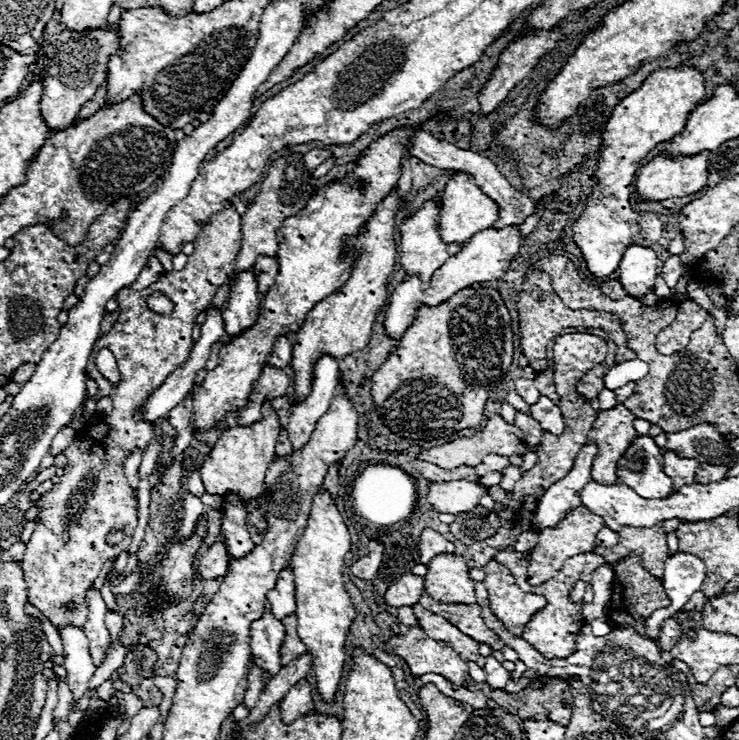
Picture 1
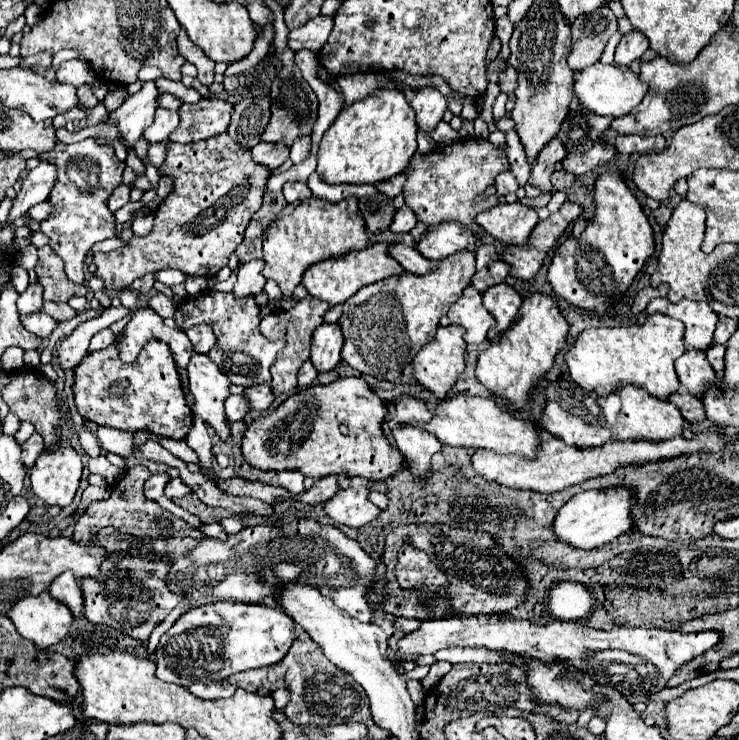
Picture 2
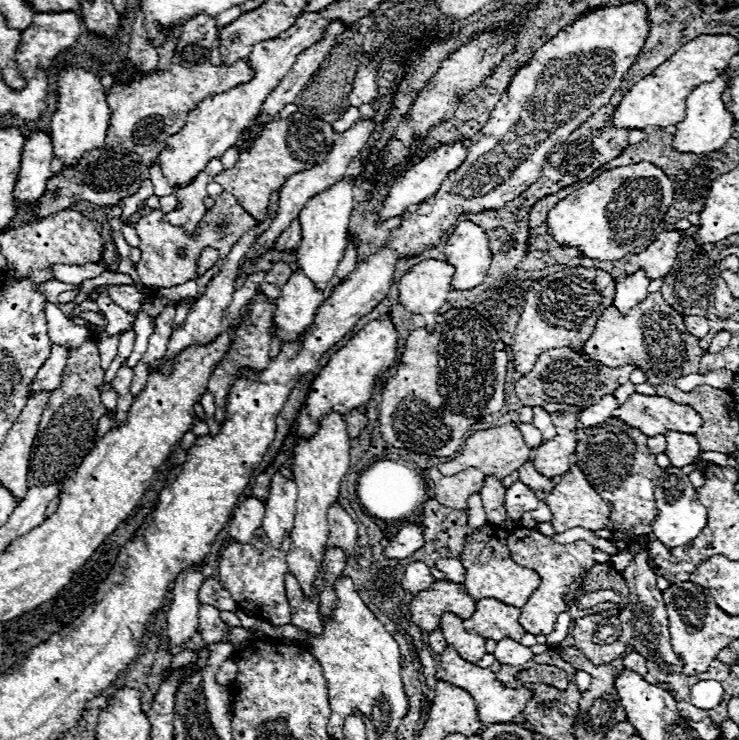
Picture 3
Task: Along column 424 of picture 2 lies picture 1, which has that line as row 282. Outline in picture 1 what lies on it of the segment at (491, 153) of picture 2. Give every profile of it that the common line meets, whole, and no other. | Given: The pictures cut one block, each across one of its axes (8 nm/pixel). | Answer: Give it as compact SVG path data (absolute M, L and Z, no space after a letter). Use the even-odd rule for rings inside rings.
M230 200L220 212L212 214L196 234L194 252L190 254L184 270L166 272L140 292L122 288L116 294L120 318L106 336L96 340L88 360L88 372L98 384L96 400L110 396L114 402L112 414L90 424L84 430L82 442L74 440L64 450L68 456L66 474L62 476L60 484L42 494L38 502L38 524L32 538L28 540L28 548L22 560L24 578L28 580L30 604L38 608L56 628L66 622L72 622L80 628L84 626L86 590L100 574L104 562L128 550L130 546L138 516L132 490L124 478L122 462L128 458L126 450L132 450L134 446L146 448L154 436L152 422L134 422L132 414L148 398L150 392L162 386L170 372L188 360L196 316L210 306L216 290L234 272L236 256L240 250L240 236L240 214L236 212L236 204ZM154 292L160 292L174 302L174 310L170 314L156 314L148 308L146 298ZM102 348L108 348L116 358L120 370L118 384L106 382L106 378L96 368L94 358ZM112 528L124 530L122 542L106 542L106 536ZM70 602L74 608L68 608Z

